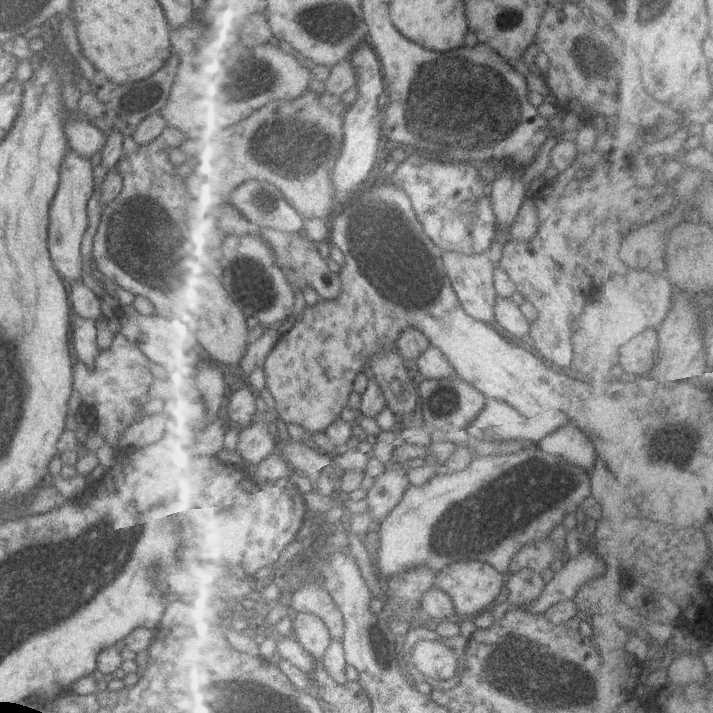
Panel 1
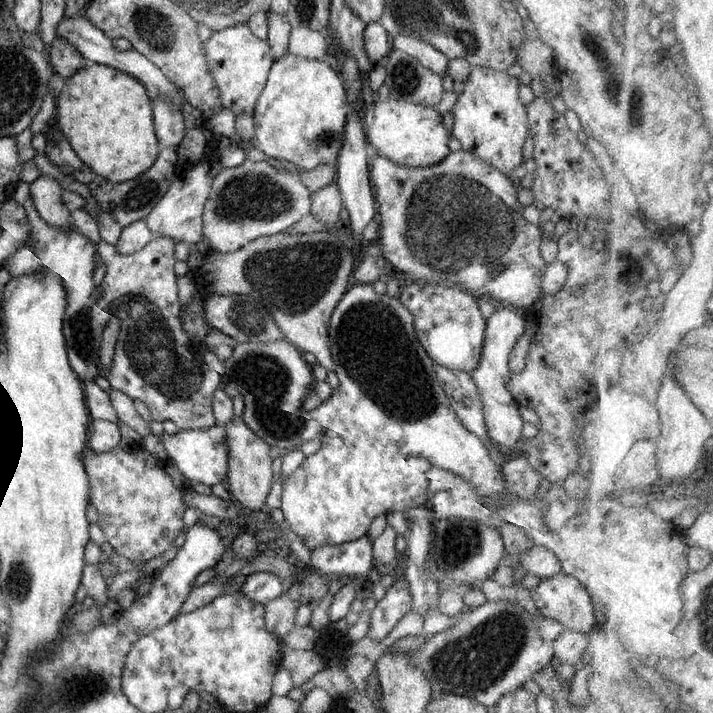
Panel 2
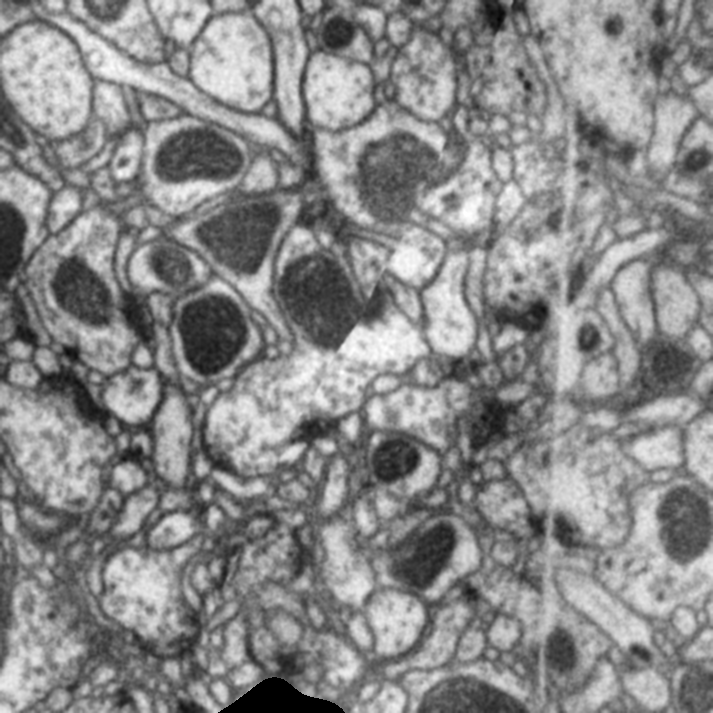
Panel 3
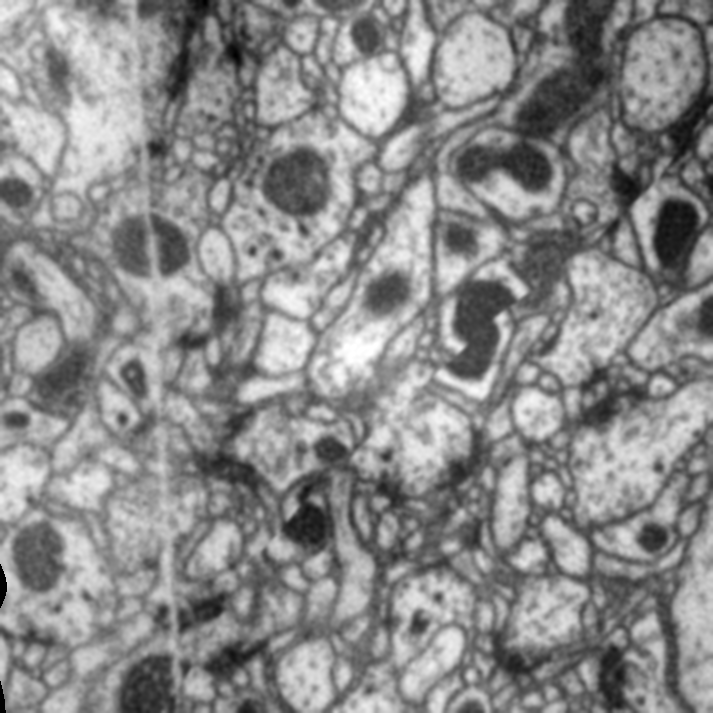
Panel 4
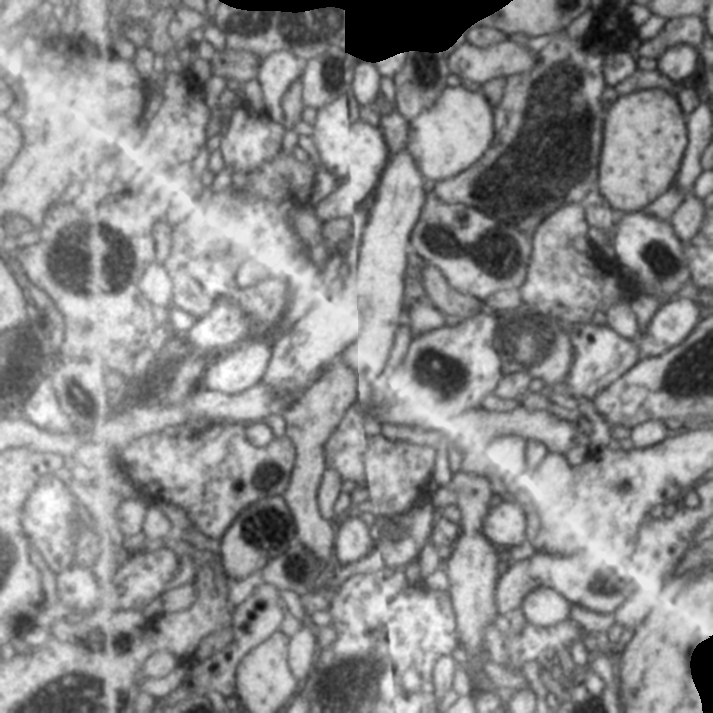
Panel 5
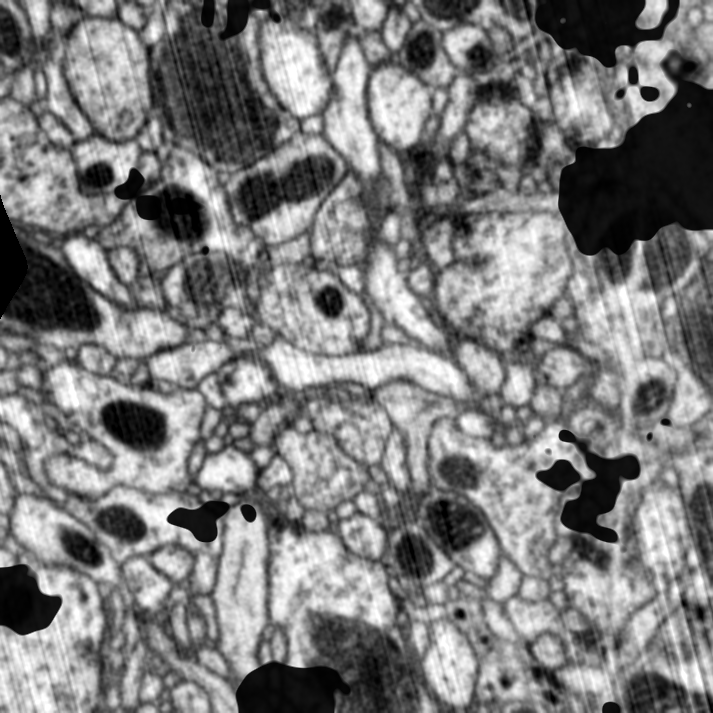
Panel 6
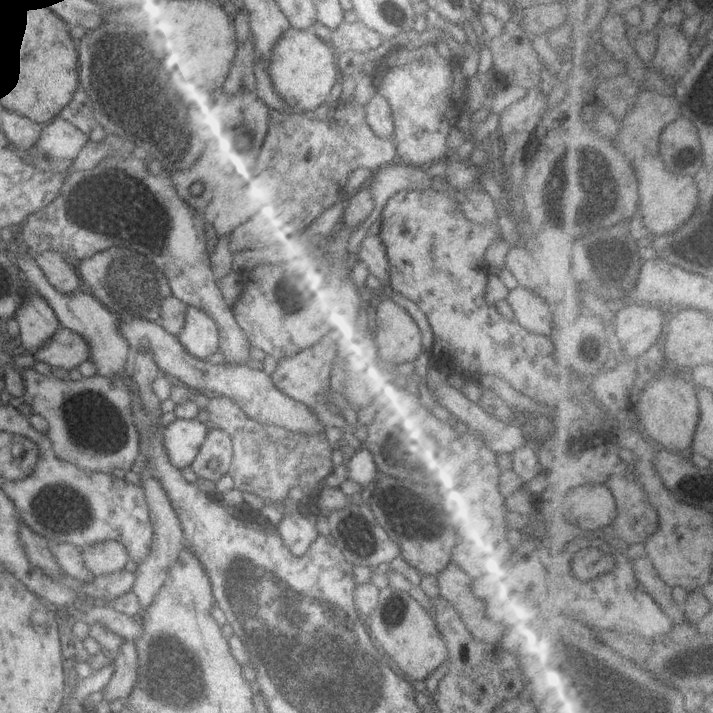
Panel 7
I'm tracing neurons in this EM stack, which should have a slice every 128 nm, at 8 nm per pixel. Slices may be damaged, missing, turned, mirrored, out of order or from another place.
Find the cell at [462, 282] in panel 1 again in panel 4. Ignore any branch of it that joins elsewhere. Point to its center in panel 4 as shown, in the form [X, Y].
[337, 298]

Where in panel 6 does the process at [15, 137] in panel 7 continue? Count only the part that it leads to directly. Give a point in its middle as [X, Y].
[59, 101]

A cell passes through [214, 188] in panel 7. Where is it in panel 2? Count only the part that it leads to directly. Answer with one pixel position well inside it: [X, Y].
[252, 200]

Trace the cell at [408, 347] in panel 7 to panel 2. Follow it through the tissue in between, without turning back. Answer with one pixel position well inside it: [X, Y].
[504, 424]

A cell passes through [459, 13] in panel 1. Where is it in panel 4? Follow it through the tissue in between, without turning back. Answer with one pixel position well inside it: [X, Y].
[372, 95]

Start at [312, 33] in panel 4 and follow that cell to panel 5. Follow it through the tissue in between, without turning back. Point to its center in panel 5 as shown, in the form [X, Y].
[277, 72]

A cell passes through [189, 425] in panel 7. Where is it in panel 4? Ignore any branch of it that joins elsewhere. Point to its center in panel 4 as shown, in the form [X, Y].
[546, 490]

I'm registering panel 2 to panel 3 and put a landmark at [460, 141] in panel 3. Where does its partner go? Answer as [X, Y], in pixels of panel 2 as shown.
[505, 225]

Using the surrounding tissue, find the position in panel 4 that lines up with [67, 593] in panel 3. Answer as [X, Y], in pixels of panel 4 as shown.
[616, 613]

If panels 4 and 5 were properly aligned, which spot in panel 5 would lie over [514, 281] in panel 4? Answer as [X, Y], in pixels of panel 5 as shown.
[478, 354]

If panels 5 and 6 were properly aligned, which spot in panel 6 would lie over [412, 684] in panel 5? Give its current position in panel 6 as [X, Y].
[309, 633]

